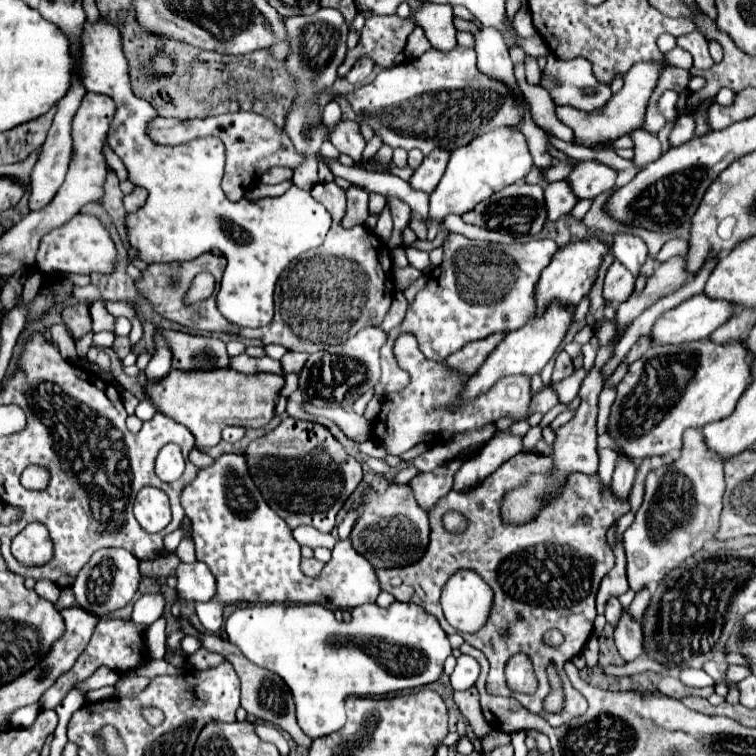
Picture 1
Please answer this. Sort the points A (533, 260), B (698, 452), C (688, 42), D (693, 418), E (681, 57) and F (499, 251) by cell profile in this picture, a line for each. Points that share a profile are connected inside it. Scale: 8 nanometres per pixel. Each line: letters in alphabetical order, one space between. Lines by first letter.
A F
B
C
D
E

